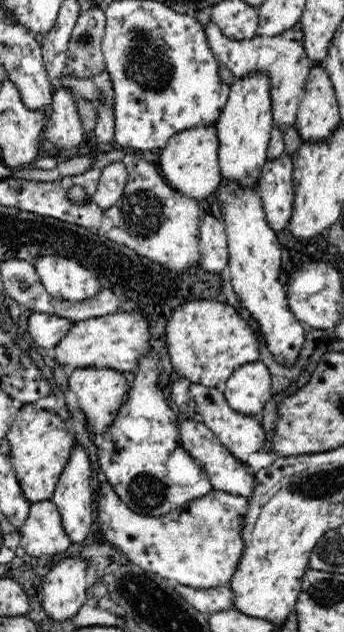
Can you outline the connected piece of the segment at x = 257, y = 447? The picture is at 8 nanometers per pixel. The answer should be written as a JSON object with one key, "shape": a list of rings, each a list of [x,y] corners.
{"shape":[[[180,378],[170,386],[170,397],[168,401],[176,405],[180,415],[187,415],[198,423],[208,426],[224,447],[231,451],[236,459],[246,463],[246,459],[254,453],[261,451],[264,447],[264,431],[258,417],[252,418],[249,414],[234,411],[223,394],[222,387],[206,387],[201,383],[194,383],[188,378]]]}

